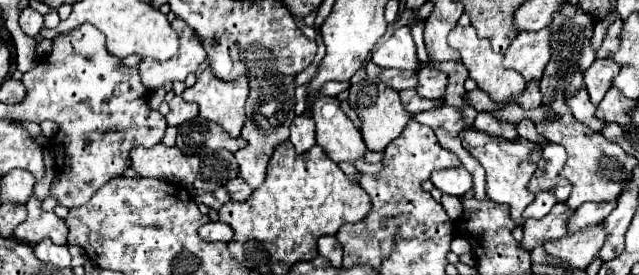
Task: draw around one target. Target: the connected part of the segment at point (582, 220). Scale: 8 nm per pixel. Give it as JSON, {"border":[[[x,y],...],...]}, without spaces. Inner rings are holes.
{"border":[[[613,200],[613,204],[593,204],[593,202],[589,202],[589,204],[583,204],[581,208],[577,208],[575,210],[575,214],[569,218],[569,234],[573,234],[573,232],[577,232],[577,230],[583,230],[583,228],[587,228],[587,226],[595,226],[595,224],[599,224],[601,220],[605,220],[609,214],[611,214],[611,210],[617,206],[617,200]]]}

